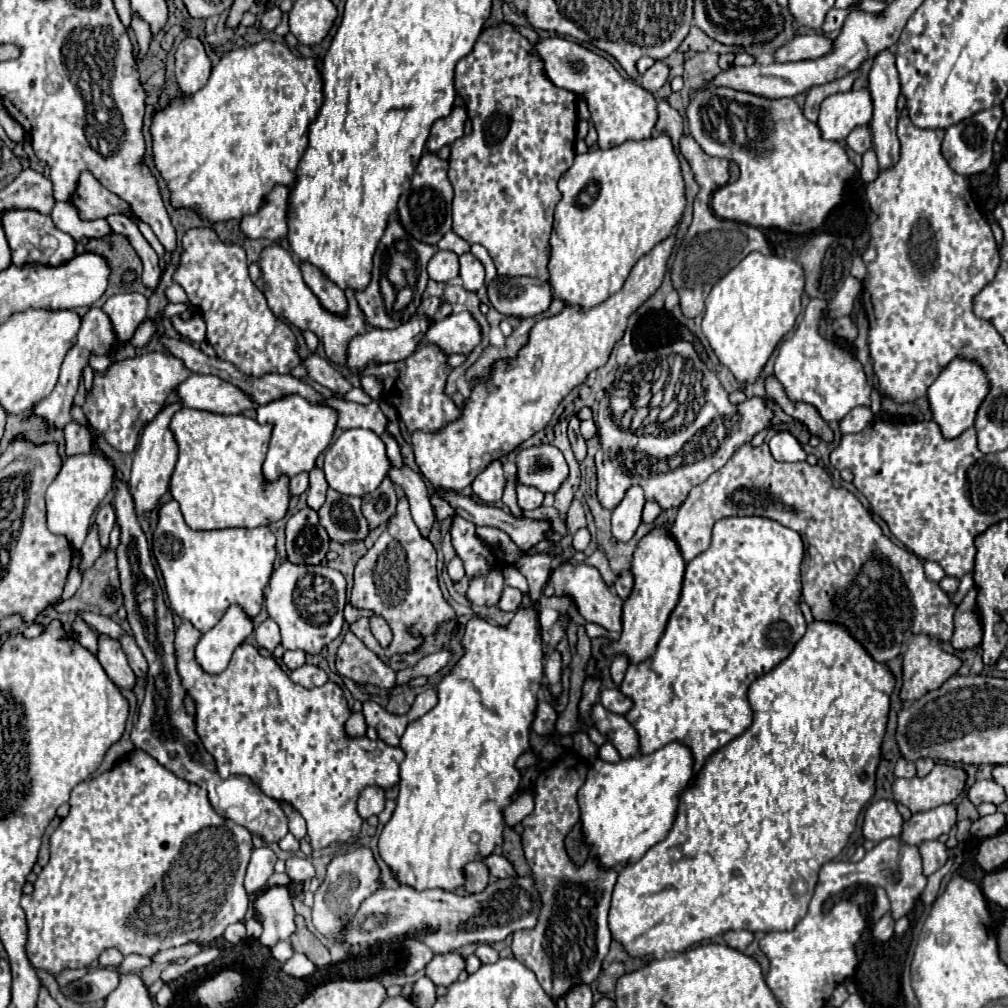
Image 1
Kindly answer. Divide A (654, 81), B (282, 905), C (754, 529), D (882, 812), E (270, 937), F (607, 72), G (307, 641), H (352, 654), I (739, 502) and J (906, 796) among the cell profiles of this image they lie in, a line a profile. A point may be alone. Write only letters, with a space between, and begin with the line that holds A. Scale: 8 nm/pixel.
A
B E
C
D
F
G
H
I
J

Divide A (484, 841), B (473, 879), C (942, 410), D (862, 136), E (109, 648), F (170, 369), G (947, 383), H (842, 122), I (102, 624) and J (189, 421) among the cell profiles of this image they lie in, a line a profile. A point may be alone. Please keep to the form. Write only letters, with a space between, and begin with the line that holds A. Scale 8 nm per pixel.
A
B
C G
D
E
F
H
I
J

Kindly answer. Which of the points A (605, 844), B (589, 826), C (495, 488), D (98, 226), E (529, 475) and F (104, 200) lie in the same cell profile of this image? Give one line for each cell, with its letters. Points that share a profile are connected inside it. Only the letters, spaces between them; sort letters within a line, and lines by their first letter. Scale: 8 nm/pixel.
A B
C
D
E
F

